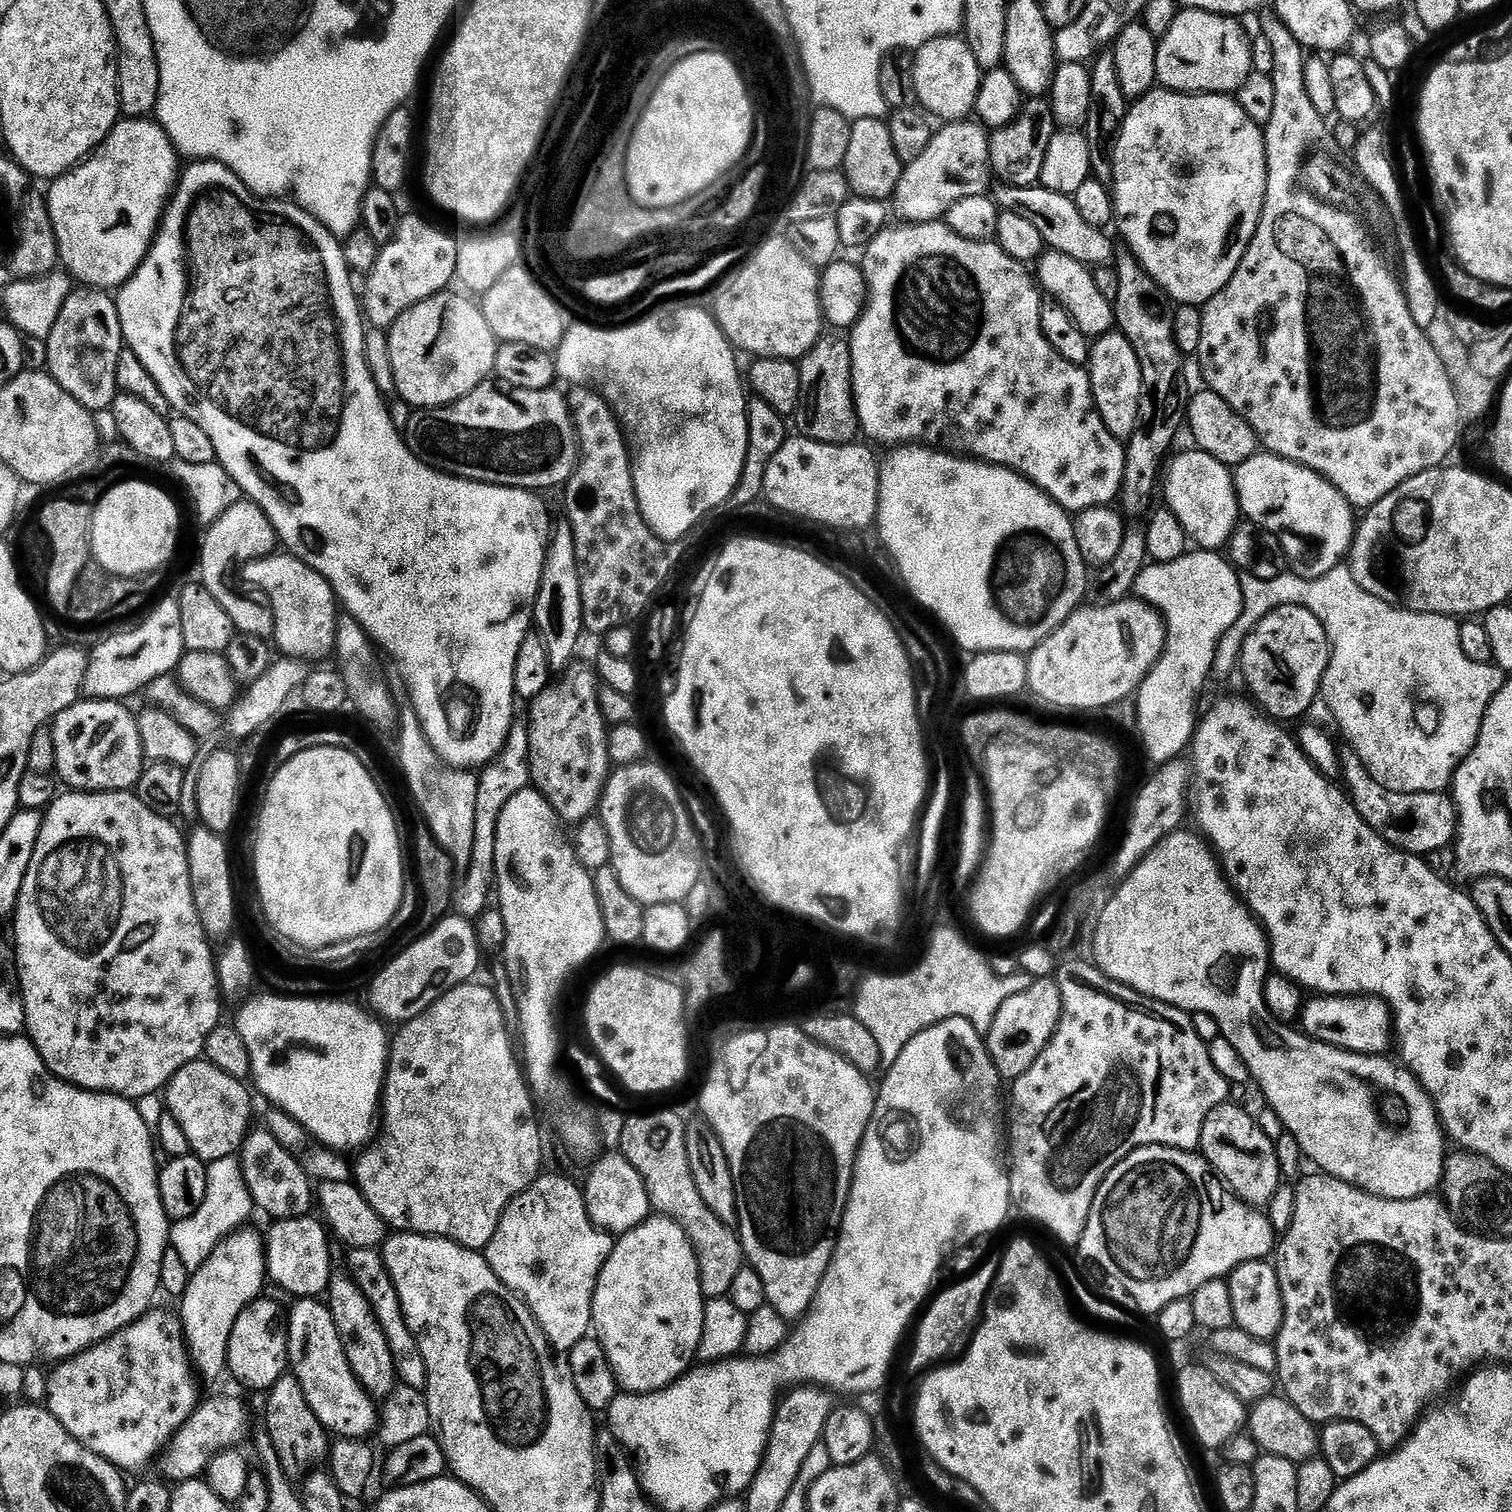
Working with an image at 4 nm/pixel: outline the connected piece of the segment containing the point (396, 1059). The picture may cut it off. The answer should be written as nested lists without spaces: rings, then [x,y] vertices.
[[[476,983],[459,984],[457,988],[434,1001],[425,1012],[418,1014],[418,1018],[399,1025],[397,1032],[400,1033],[397,1036],[395,1033],[391,1037],[388,1075],[384,1077],[382,1097],[384,1141],[377,1148],[369,1147],[359,1153],[361,1156],[360,1161],[356,1164],[354,1183],[366,1198],[366,1202],[370,1202],[370,1206],[374,1206],[374,1210],[378,1210],[380,1217],[388,1223],[389,1229],[416,1232],[420,1236],[441,1236],[464,1248],[483,1250],[487,1248],[490,1238],[494,1238],[494,1230],[498,1230],[498,1222],[502,1218],[506,1206],[510,1206],[514,1197],[526,1191],[542,1175],[540,1163],[544,1160],[544,1144],[540,1141],[542,1131],[536,1105],[533,1104],[531,1094],[528,1092],[517,1049],[516,1052],[512,1049],[514,1040],[507,1032],[502,1006],[496,993],[487,983],[486,985]]]

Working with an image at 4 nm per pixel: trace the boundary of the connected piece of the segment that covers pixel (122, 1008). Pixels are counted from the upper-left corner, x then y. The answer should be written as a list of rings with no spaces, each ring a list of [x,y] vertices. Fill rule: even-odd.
[[[68,790],[65,793],[65,796],[64,793],[57,795],[56,799],[48,805],[43,813],[44,821],[42,822],[42,830],[38,834],[38,846],[34,846],[34,858],[30,858],[30,870],[26,870],[26,878],[22,882],[22,890],[19,896],[16,897],[16,907],[14,909],[14,915],[16,915],[16,925],[12,928],[13,934],[16,935],[16,944],[14,940],[14,976],[17,981],[20,979],[18,991],[26,1010],[26,1022],[24,1023],[26,1036],[38,1050],[42,1062],[46,1062],[48,1069],[56,1077],[68,1084],[74,1084],[77,1088],[87,1088],[89,1092],[110,1092],[113,1096],[123,1096],[125,1098],[152,1096],[159,1088],[161,1091],[167,1086],[174,1078],[174,1074],[178,1074],[178,1070],[182,1070],[182,1066],[186,1066],[190,1062],[199,1060],[204,1056],[204,1047],[210,1038],[210,1034],[215,1028],[221,1027],[222,1024],[222,1020],[220,1020],[222,993],[220,990],[220,977],[216,975],[217,957],[214,955],[213,945],[210,943],[207,934],[204,933],[202,922],[199,921],[198,910],[195,909],[194,894],[191,893],[190,862],[188,861],[186,836],[184,832],[180,833],[172,825],[175,823],[169,817],[154,814],[154,810],[150,810],[150,806],[146,806],[146,802],[142,802],[137,798],[135,791],[82,792],[79,790]]]

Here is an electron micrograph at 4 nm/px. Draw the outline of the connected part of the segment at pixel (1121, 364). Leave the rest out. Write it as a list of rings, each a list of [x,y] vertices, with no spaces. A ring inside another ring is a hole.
[[[1120,331],[1107,332],[1105,336],[1095,337],[1091,345],[1091,357],[1086,367],[1092,380],[1092,393],[1098,414],[1106,430],[1121,442],[1127,442],[1140,425],[1140,399],[1142,398],[1142,366],[1138,354]]]

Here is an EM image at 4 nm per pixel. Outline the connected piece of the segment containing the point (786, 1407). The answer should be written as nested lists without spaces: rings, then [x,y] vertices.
[[[819,1385],[795,1387],[781,1399],[772,1421],[772,1428],[768,1433],[767,1450],[764,1452],[763,1462],[760,1463],[758,1474],[755,1475],[754,1482],[747,1490],[747,1498],[768,1500],[768,1496],[776,1496],[776,1500],[785,1504],[806,1458],[823,1439],[826,1420],[836,1407],[836,1401],[833,1399],[835,1397]]]

